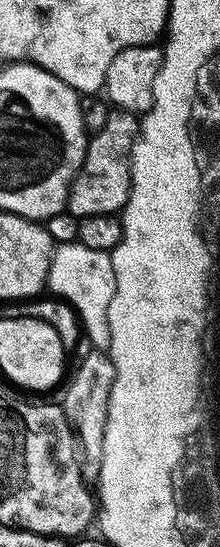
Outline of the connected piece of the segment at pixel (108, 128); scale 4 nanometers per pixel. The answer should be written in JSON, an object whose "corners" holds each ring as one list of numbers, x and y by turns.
{"corners":[[126,109,110,112,107,123,103,123,103,131,88,138,81,170,69,187,68,212,80,219,87,215,116,214,124,210,125,201,129,198,129,153,138,132,138,114,129,113]]}

